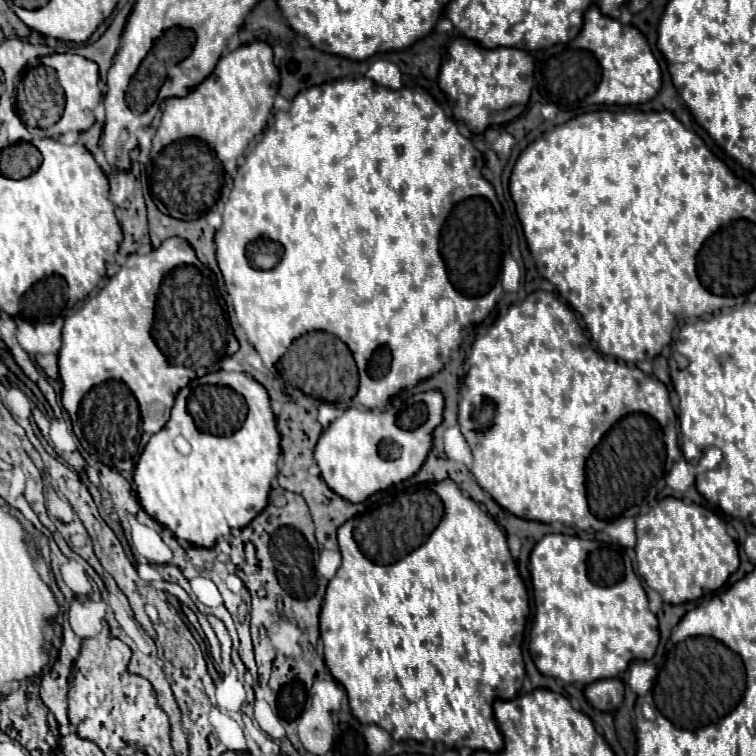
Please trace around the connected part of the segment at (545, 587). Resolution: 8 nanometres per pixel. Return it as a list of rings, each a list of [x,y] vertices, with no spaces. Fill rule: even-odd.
[[[545,535],[541,541],[535,543],[531,555],[531,583],[533,583],[533,597],[535,597],[535,621],[531,627],[531,641],[529,641],[529,653],[537,665],[537,669],[543,675],[549,677],[557,677],[565,683],[593,683],[597,679],[609,679],[609,677],[617,677],[619,673],[623,673],[627,669],[627,665],[631,661],[647,661],[653,657],[657,643],[659,643],[659,629],[657,629],[657,617],[649,611],[649,603],[647,603],[647,595],[639,583],[639,577],[633,571],[633,563],[631,559],[625,555],[625,551],[619,545],[613,543],[599,543],[599,541],[591,541],[591,539],[579,539],[579,537],[571,537],[571,535]]]

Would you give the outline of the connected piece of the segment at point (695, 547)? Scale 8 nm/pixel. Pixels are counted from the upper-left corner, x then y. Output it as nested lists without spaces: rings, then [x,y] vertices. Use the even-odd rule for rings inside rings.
[[[667,497],[657,507],[653,507],[649,513],[637,517],[635,525],[637,525],[637,545],[635,545],[637,571],[639,571],[641,579],[651,589],[655,589],[665,603],[679,605],[679,603],[696,601],[717,592],[726,584],[729,575],[733,571],[737,571],[737,567],[739,567],[737,543],[729,537],[725,523],[713,511],[709,511],[701,505],[687,503],[687,501],[675,499],[675,497]]]

